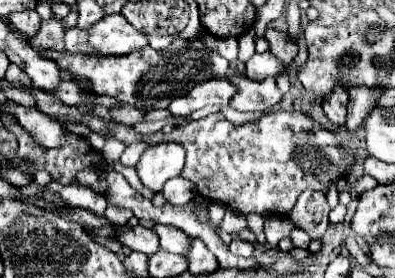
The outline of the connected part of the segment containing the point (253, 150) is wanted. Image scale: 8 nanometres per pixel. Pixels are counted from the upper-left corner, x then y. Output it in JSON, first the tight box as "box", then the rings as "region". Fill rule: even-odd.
{"box":[32,88,356,216],"region":[[[34,88],[32,96],[38,102],[38,110],[52,116],[82,120],[94,132],[114,134],[114,138],[124,142],[126,146],[136,142],[146,142],[146,144],[180,142],[186,150],[186,166],[182,170],[182,178],[190,180],[200,196],[212,202],[222,202],[224,206],[244,216],[250,212],[256,212],[260,216],[266,214],[288,216],[300,192],[304,192],[306,188],[328,192],[332,182],[346,178],[352,166],[356,164],[356,156],[342,144],[338,144],[334,130],[324,128],[322,124],[314,122],[310,116],[296,110],[268,112],[262,114],[256,122],[242,126],[234,126],[222,114],[212,114],[176,126],[172,134],[156,132],[150,136],[140,136],[134,128],[124,124],[106,126],[94,112],[84,116],[76,108],[62,104],[58,96],[50,92]]]}

